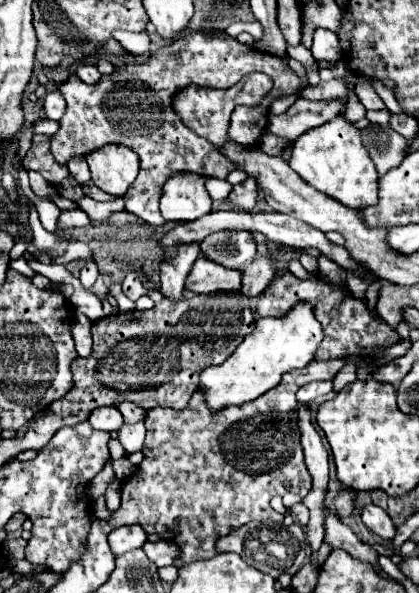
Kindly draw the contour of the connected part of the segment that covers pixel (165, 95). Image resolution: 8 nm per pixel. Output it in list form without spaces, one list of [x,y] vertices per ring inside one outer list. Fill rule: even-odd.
[[[202,30],[190,32],[184,40],[176,40],[164,48],[160,48],[158,52],[154,52],[150,58],[146,58],[144,62],[128,62],[122,66],[116,66],[114,72],[110,76],[102,76],[100,82],[96,82],[94,86],[84,84],[76,74],[72,74],[68,78],[68,82],[64,82],[60,86],[62,96],[66,98],[66,114],[60,120],[60,130],[50,138],[50,152],[56,158],[58,164],[66,166],[72,158],[76,156],[86,156],[98,148],[102,148],[104,144],[122,144],[132,148],[138,156],[140,156],[140,174],[134,182],[134,186],[126,192],[124,200],[126,200],[126,210],[136,214],[138,218],[142,218],[146,224],[150,226],[162,226],[164,218],[158,210],[158,200],[162,196],[162,186],[168,178],[172,178],[174,174],[180,172],[194,172],[198,176],[204,178],[220,178],[226,180],[226,176],[236,168],[236,162],[232,162],[220,148],[216,148],[212,142],[208,142],[206,138],[200,138],[198,134],[194,134],[190,128],[186,128],[180,118],[176,116],[174,108],[172,108],[172,100],[174,96],[186,88],[188,84],[210,84],[212,88],[230,88],[234,86],[244,74],[250,72],[266,72],[274,86],[270,90],[270,94],[252,108],[246,106],[236,106],[230,117],[230,128],[228,128],[228,138],[240,146],[244,146],[246,150],[252,150],[260,144],[260,136],[268,126],[268,106],[278,96],[286,96],[286,94],[296,94],[298,98],[304,98],[312,101],[321,100],[346,100],[348,98],[348,90],[344,86],[342,80],[330,80],[330,82],[322,82],[318,86],[310,86],[308,84],[302,91],[298,87],[298,76],[284,64],[284,60],[276,58],[276,56],[268,56],[266,52],[258,52],[252,46],[244,46],[240,42],[236,42],[234,38],[226,36],[226,38],[212,38],[214,34],[204,34]]]

